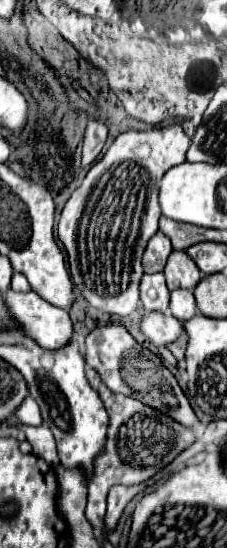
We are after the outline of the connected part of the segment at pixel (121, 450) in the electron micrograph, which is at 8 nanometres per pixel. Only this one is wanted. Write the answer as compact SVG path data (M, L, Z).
M85 367L85 373L87 373L91 387L97 389L109 413L107 443L105 443L103 455L95 457L93 479L89 483L89 499L107 499L107 491L117 483L135 485L135 483L147 481L195 441L195 433L189 427L183 427L181 423L171 419L169 415L163 415L161 411L155 411L153 407L133 397L125 397L121 393L109 391L101 383L101 377L97 375L93 367Z

